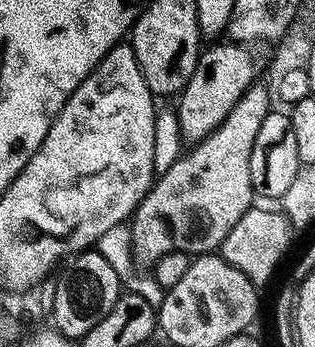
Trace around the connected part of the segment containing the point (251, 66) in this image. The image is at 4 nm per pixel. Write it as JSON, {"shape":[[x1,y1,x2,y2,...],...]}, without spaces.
{"shape":[[221,42,210,43,213,45,210,48,208,45,202,51,199,62,195,66,195,74,191,74,191,82,187,82,187,86,180,92,179,99,176,101,178,104,175,104,182,137,189,142,196,142,210,136,221,125,223,118,227,118,227,114,231,114,231,110,235,110,235,102,239,102,239,98,243,98,245,91,258,83,257,74,265,60,258,47,250,47,250,45,240,42,217,43]]}

